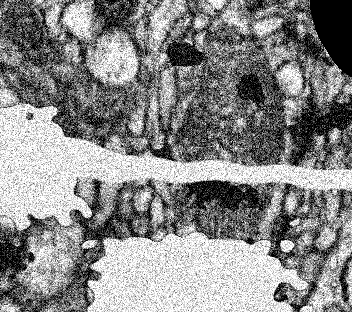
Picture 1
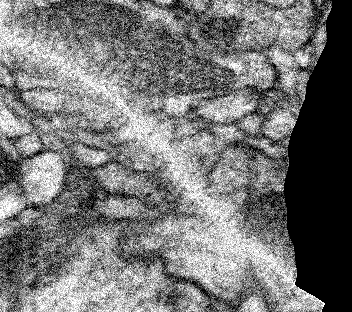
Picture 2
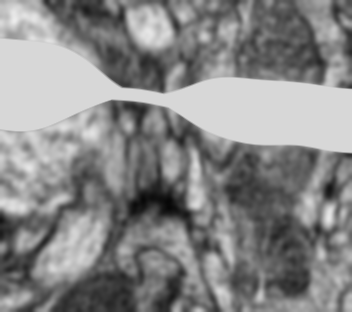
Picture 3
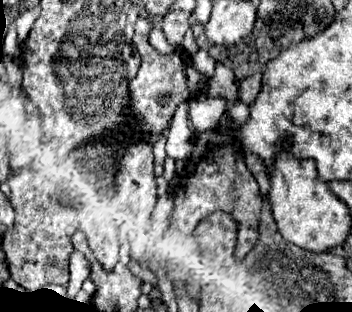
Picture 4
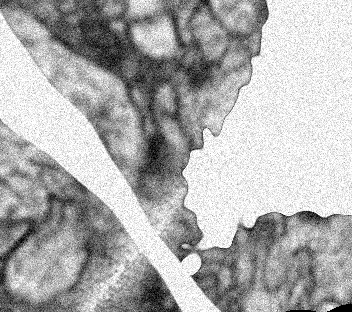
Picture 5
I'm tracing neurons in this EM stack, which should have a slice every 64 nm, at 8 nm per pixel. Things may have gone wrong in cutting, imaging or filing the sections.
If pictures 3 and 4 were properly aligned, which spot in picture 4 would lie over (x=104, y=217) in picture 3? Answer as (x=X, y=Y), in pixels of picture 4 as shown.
(x=273, y=170)

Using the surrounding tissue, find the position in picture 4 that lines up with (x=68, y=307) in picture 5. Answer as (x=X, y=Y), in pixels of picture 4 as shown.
(x=291, y=261)

